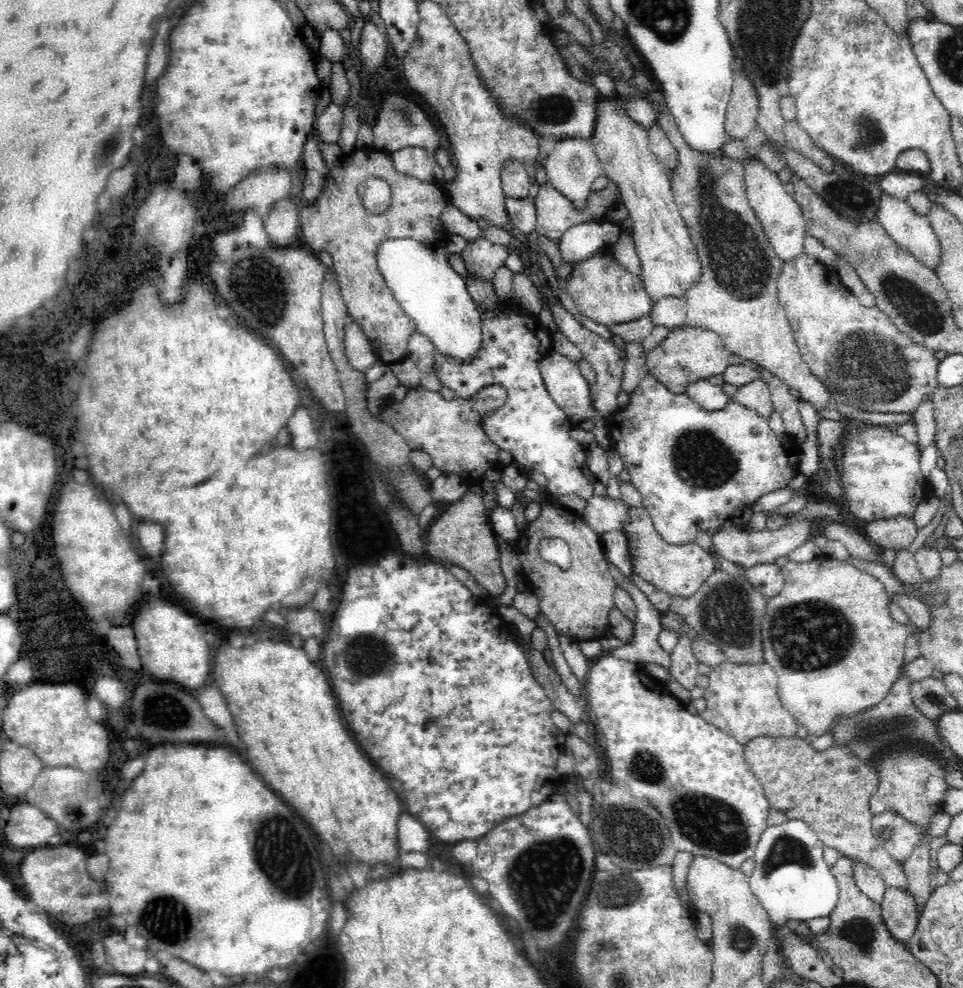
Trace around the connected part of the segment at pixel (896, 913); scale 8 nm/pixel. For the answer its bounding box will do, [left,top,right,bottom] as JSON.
[882,886,920,944]

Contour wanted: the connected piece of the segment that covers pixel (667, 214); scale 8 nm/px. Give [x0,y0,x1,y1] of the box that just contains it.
[590,94,702,302]

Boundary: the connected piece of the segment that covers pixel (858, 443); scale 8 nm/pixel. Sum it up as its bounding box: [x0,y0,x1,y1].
[842,426,932,522]

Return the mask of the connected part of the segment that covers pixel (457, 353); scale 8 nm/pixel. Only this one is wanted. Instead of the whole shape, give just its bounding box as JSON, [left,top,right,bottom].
[376,238,482,360]

